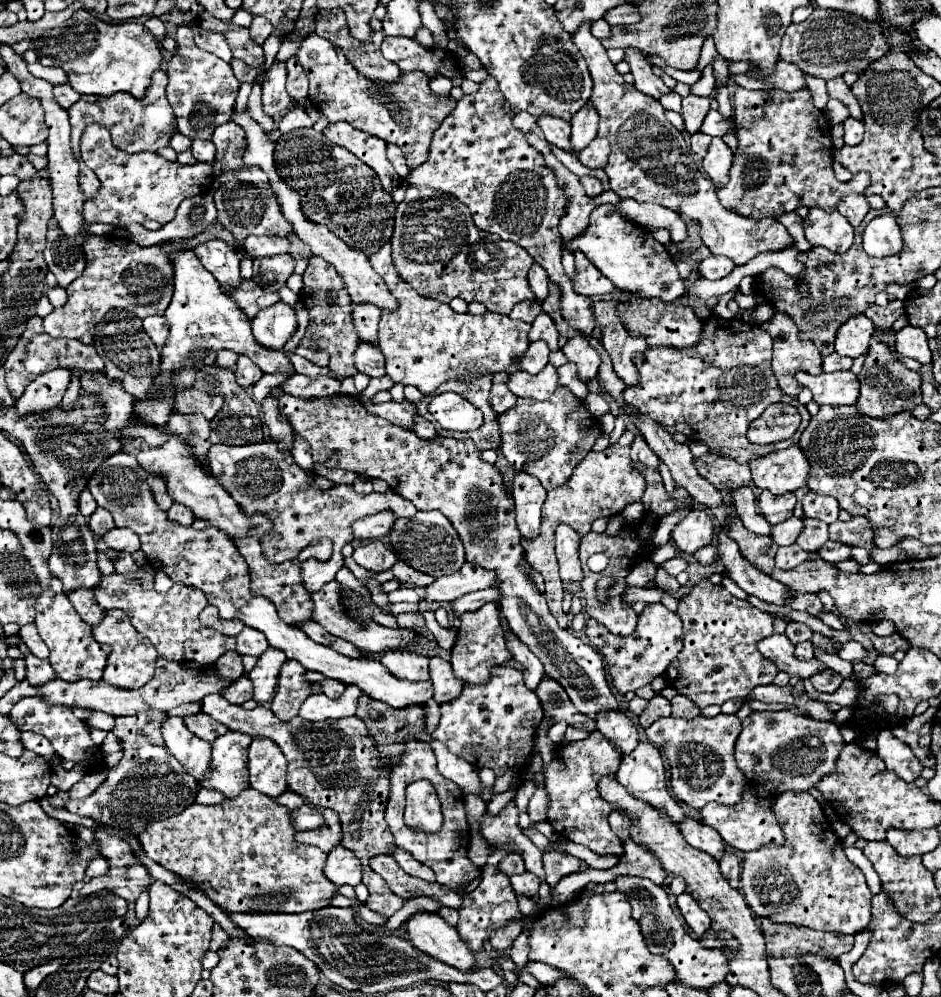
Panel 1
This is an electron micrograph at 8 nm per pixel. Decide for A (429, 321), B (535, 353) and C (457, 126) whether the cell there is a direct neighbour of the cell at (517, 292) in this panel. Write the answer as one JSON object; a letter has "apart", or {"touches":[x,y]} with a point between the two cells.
{"A":{"touches":[409,283]},"B":"apart","C":{"touches":[454,198]}}

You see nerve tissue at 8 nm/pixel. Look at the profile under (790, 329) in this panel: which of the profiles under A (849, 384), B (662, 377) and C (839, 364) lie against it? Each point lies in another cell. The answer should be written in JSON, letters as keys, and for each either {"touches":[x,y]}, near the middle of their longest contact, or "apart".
{"A":{"touches":[806,372]},"B":{"touches":[771,362]},"C":{"touches":[821,365]}}

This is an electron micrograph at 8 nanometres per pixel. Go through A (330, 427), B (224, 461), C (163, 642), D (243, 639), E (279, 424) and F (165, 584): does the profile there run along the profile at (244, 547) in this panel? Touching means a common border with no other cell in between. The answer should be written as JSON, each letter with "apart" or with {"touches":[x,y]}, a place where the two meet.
{"A":"apart","B":{"touches":[302,561]},"C":"apart","D":"apart","E":"apart","F":"apart"}

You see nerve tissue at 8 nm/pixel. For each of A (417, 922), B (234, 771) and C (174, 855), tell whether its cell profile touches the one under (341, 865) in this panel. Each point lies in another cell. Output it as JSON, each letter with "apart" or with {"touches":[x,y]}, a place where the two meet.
{"A":"apart","B":"apart","C":{"touches":[325,874]}}

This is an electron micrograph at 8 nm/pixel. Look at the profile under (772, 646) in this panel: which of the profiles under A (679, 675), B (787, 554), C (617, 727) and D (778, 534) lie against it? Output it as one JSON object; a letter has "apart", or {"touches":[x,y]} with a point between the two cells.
{"A":{"touches":[764,655]},"B":"apart","C":"apart","D":"apart"}

